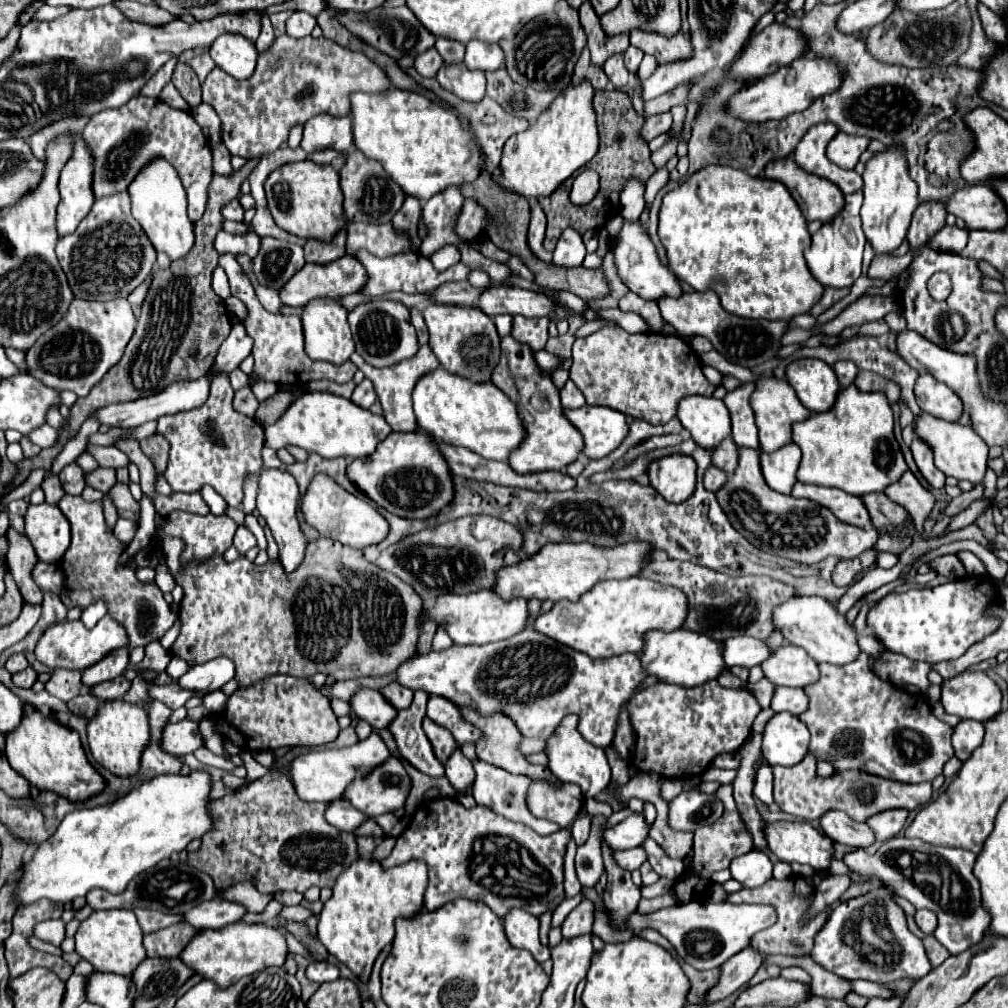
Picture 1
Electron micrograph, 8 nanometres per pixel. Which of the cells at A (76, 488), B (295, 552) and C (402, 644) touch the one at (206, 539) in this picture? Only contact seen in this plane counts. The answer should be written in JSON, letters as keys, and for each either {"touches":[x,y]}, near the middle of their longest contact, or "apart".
{"A":"apart","B":"apart","C":{"touches":[196,562]}}

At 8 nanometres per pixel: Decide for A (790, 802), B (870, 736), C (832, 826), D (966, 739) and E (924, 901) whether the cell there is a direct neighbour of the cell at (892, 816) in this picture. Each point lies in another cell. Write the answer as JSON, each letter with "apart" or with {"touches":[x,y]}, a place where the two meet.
{"A":{"touches":[887,810]},"B":"apart","C":{"touches":[871,831]},"D":"apart","E":{"touches":[889,838]}}

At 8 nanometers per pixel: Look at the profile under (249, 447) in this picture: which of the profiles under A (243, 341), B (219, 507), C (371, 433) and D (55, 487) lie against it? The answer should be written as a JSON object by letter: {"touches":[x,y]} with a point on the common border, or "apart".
{"A":{"touches":[220,371]},"B":{"touches":[216,492]},"C":{"touches":[264,436]},"D":"apart"}

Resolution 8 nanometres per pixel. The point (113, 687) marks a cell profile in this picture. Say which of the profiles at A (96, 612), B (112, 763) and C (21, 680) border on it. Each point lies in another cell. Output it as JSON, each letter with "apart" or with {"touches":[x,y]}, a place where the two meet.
{"A":"apart","B":{"touches":[114,699]},"C":"apart"}

